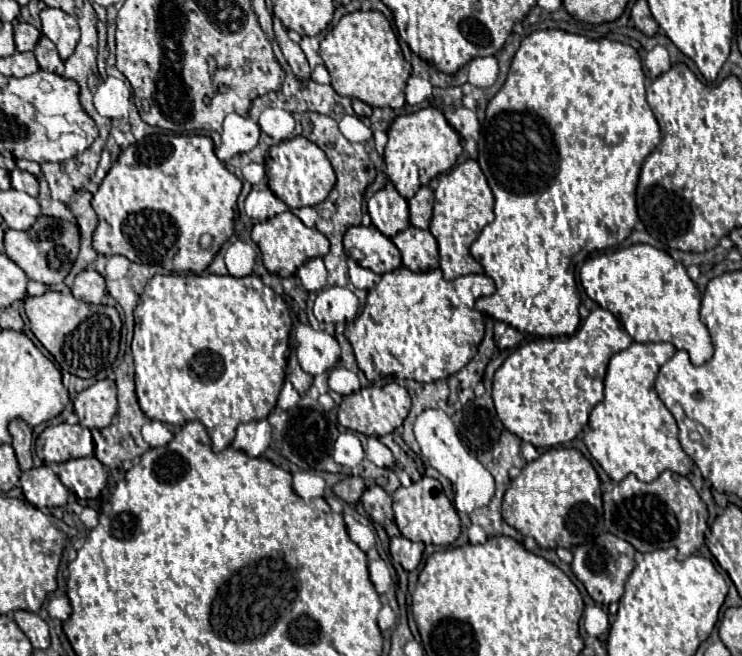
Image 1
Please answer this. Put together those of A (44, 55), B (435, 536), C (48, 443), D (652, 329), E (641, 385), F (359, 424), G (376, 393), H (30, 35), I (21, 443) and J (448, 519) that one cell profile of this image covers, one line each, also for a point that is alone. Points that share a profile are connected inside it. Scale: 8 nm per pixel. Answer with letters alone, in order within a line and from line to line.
A
B J
C
D
E
F G
H
I

